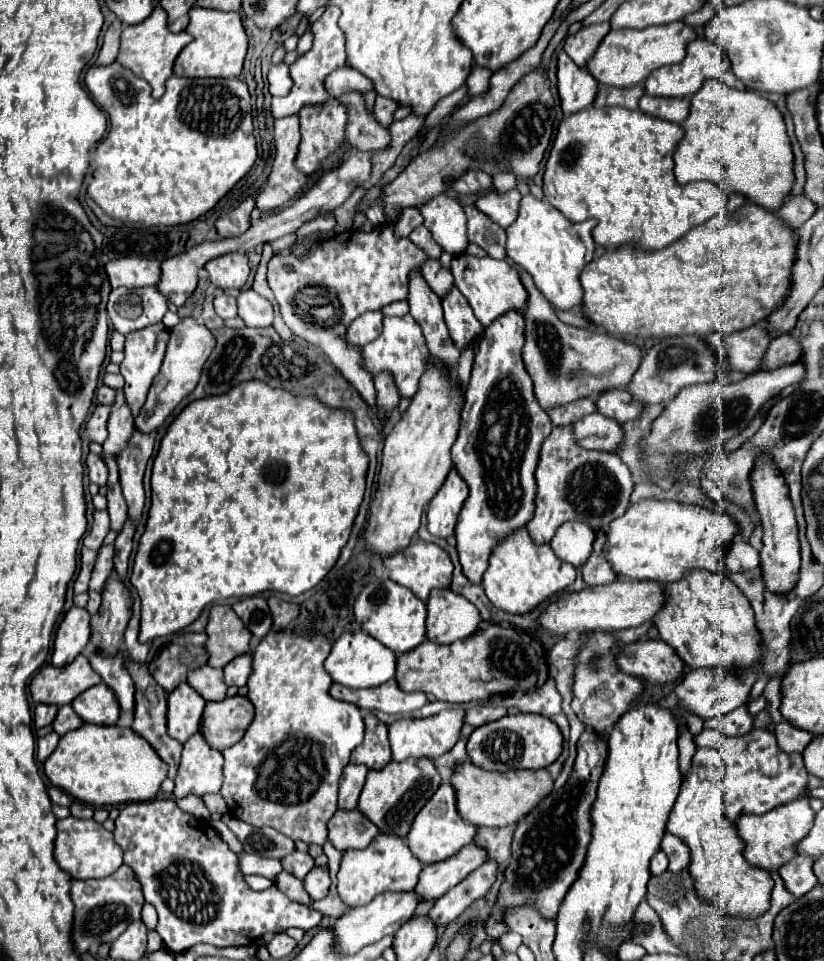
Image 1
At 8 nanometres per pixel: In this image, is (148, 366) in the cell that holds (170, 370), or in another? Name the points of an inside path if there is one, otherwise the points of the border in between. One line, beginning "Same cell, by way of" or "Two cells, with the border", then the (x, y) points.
Two cells, with the border (134, 418), (139, 416), (149, 389), (153, 384), (153, 379), (155, 379), (163, 364), (170, 331)

